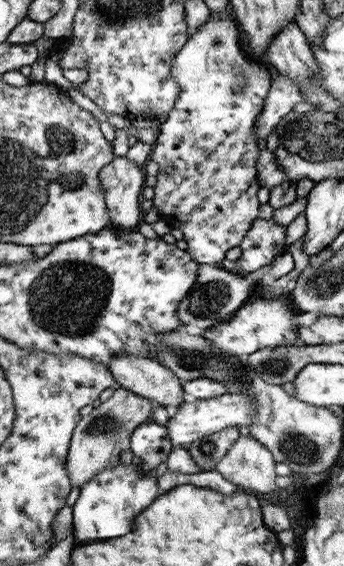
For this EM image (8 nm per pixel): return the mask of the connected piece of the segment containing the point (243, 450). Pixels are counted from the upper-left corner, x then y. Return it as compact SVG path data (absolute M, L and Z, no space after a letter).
M241 435L232 448L217 462L218 471L242 491L277 493L275 460L272 450L255 437Z

